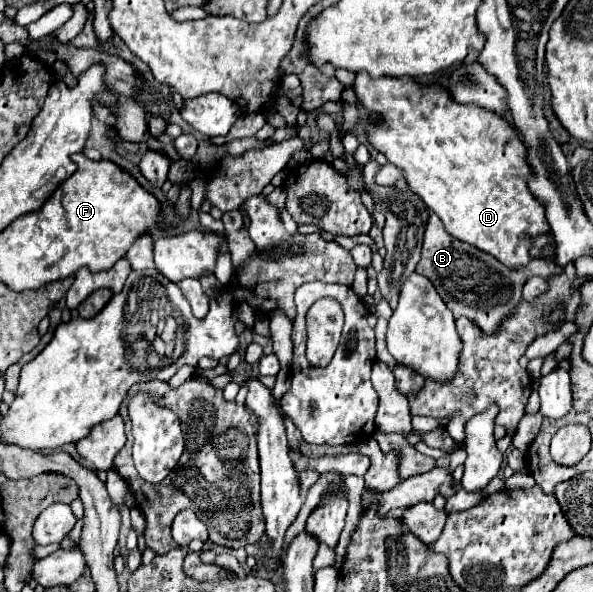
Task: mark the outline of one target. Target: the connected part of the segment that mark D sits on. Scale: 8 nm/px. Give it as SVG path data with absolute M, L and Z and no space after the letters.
M358 72L358 74L356 74L356 82L354 82L354 92L356 92L358 100L368 108L370 114L378 114L378 116L382 118L382 124L378 124L378 126L366 126L366 132L368 132L368 136L370 136L372 146L374 146L378 152L386 154L386 158L388 158L394 166L398 166L400 170L404 170L404 176L406 176L408 186L424 200L424 204L426 204L430 210L434 210L434 212L438 214L438 218L442 220L444 228L446 228L454 238L458 238L458 240L462 240L462 242L468 242L468 244L476 246L478 250L486 252L486 254L492 254L498 262L502 262L502 264L508 266L508 268L520 268L520 266L526 266L530 260L534 260L534 256L530 254L530 250L532 250L532 240L534 240L536 236L542 236L542 234L550 236L550 226L548 226L548 222L546 222L546 218L544 218L544 208L546 208L546 206L544 206L544 204L530 192L530 188L528 188L528 180L532 178L534 172L532 172L532 166L530 166L528 160L526 160L526 146L518 140L518 136L516 136L512 124L510 124L506 118L498 118L496 114L490 114L488 110L482 110L482 108L478 108L478 106L470 106L470 104L462 106L462 104L456 104L456 102L450 100L450 96L446 94L446 90L444 90L442 86L438 86L438 84L418 84L418 82L412 80L412 78L380 76L380 78L374 80L374 78L370 78L366 72Z

